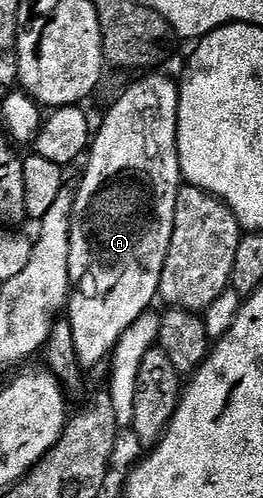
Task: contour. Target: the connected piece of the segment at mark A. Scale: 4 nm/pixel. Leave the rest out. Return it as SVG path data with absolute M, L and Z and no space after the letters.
M146 74L143 80L138 80L110 109L102 120L102 125L97 125L92 136L92 143L85 157L86 173L82 176L78 188L74 192L74 205L70 215L70 233L68 234L68 274L70 275L70 298L68 301L68 319L74 349L78 355L78 364L83 369L98 364L102 359L113 353L119 338L129 330L132 325L151 311L150 303L159 299L158 287L160 286L160 274L164 270L164 262L168 258L168 246L172 242L172 230L176 218L176 198L179 188L183 187L184 181L180 162L178 161L178 90L179 85L174 84L166 76L154 76L158 74Z

